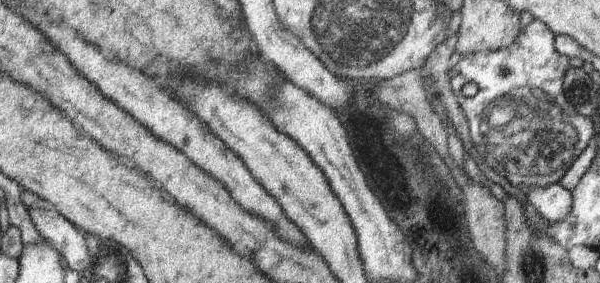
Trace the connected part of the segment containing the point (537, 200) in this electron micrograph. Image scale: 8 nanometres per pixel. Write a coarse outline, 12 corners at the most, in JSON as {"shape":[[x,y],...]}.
{"shape":[[559,183],[520,190],[549,223],[565,219],[572,193]]}

